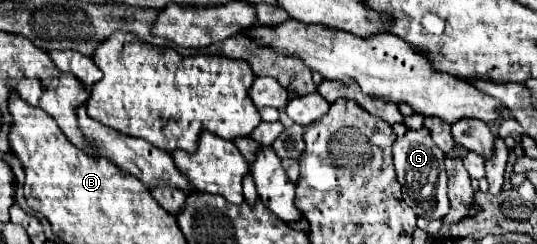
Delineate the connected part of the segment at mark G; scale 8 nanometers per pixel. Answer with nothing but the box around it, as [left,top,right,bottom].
[393,129,449,219]

